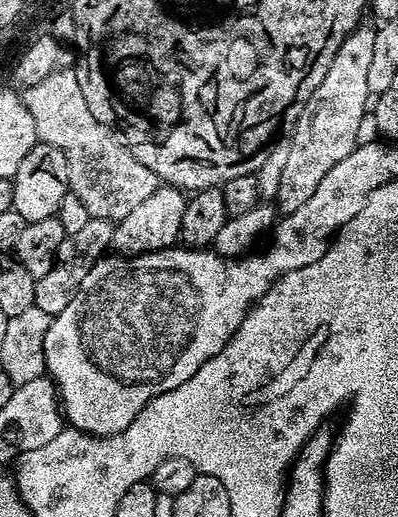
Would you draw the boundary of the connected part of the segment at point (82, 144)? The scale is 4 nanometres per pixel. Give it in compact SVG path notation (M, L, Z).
M56 66L43 82L39 82L39 86L24 89L23 99L31 118L35 118L38 141L47 146L55 146L55 150L63 150L69 167L69 191L83 202L89 217L112 222L122 220L127 218L132 208L141 205L150 194L155 194L155 190L159 187L157 176L151 174L147 166L135 162L135 158L131 158L129 151L118 142L116 136L97 121L95 114L91 114L87 98L83 98L83 90L79 87L76 67Z

